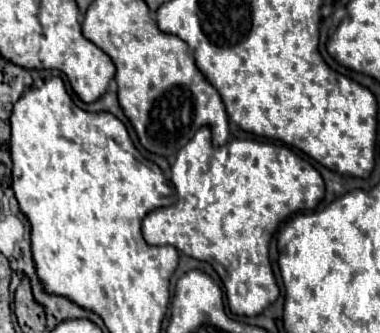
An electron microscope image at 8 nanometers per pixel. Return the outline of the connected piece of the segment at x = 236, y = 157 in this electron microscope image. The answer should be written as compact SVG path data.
M201 127L195 137L177 153L171 167L171 181L177 189L177 203L153 209L143 219L143 237L149 245L175 245L181 253L211 261L223 279L229 307L235 315L259 315L279 297L279 287L269 263L269 241L277 225L293 213L313 211L323 195L325 183L319 171L285 145L257 139L233 139L221 147L209 143L209 127Z

